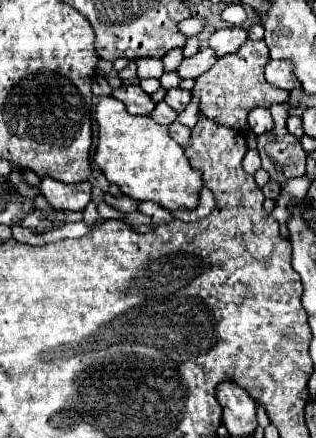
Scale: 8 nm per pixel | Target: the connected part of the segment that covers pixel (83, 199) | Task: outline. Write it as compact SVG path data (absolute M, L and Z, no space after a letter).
M42 179L40 191L48 199L48 203L60 211L82 211L90 203L90 181L82 181L78 185L64 185L56 179Z

